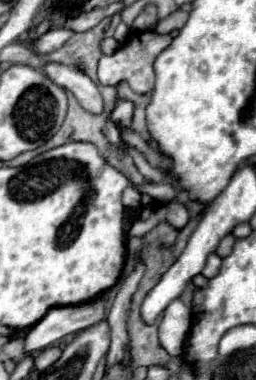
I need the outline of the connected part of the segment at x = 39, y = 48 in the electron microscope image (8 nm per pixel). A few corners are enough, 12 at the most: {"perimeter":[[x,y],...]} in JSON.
{"perimeter":[[56,28],[30,46],[38,54],[58,50],[74,32]]}

